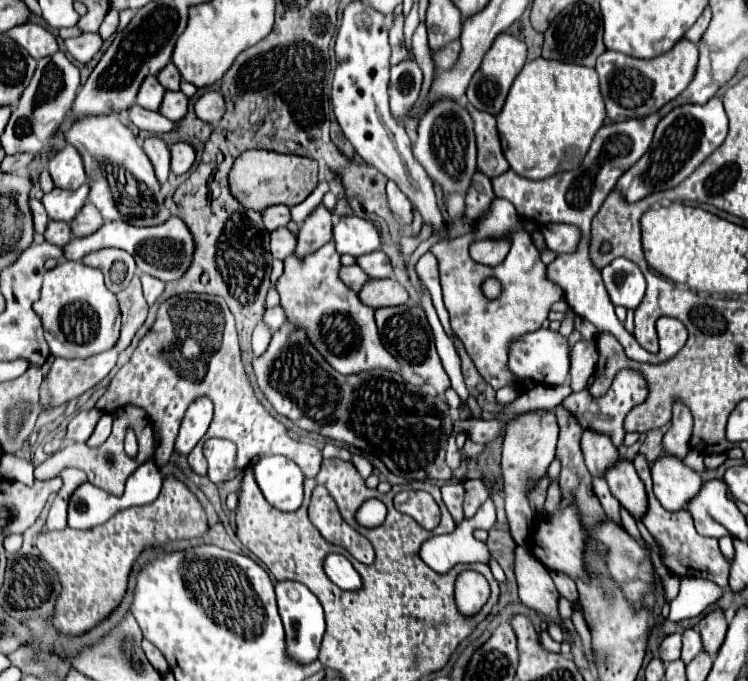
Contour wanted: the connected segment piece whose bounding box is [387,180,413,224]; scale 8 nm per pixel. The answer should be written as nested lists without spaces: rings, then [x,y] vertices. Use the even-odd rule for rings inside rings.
[[[393,180],[387,182],[387,202],[389,202],[391,212],[395,212],[405,224],[411,224],[411,220],[413,220],[411,202],[409,202],[409,198],[405,198],[403,192],[399,192],[399,188]]]

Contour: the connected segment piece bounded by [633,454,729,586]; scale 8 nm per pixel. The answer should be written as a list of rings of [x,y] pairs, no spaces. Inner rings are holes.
[[[637,454],[637,458],[633,460],[635,464],[635,470],[639,474],[639,478],[643,480],[645,484],[645,490],[649,494],[649,514],[645,518],[645,526],[647,530],[657,538],[657,542],[661,544],[661,550],[659,554],[663,556],[663,562],[667,566],[667,570],[671,574],[677,574],[677,576],[701,576],[701,578],[709,578],[713,582],[717,582],[719,586],[727,586],[727,578],[729,578],[729,564],[727,560],[723,558],[719,546],[717,546],[717,538],[705,538],[701,534],[697,534],[695,526],[693,526],[693,518],[687,510],[681,510],[681,512],[669,512],[665,510],[655,494],[653,494],[653,482],[651,482],[651,472],[649,472],[649,462],[643,454]]]

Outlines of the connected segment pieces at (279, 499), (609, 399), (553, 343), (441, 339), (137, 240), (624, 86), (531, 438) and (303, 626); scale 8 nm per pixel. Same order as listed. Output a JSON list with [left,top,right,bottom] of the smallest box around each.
[[255,456,303,512],[561,370,625,448],[507,328,569,386],[421,294,469,402],[63,218,193,282],[595,38,697,122],[503,410,559,544],[275,580,325,662]]

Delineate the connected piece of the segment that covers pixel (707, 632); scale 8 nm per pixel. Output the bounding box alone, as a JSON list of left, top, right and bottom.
[699,610,727,656]

